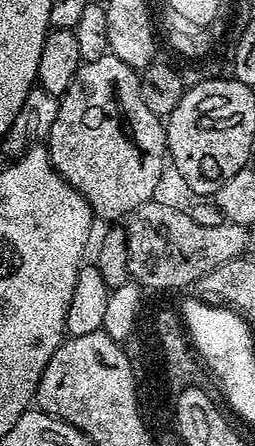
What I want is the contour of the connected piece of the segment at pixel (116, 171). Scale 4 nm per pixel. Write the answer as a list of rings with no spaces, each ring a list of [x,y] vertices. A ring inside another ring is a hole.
[[[105,55],[96,60],[84,60],[79,65],[77,74],[73,78],[73,82],[69,82],[69,86],[63,91],[63,95],[59,97],[59,109],[57,110],[57,122],[53,122],[53,126],[49,130],[49,134],[45,138],[45,147],[49,155],[51,155],[51,165],[55,167],[61,174],[61,178],[65,178],[65,182],[69,182],[69,186],[73,186],[83,195],[89,202],[92,213],[96,217],[99,216],[103,220],[111,220],[107,222],[119,222],[124,218],[130,217],[136,208],[140,208],[142,204],[148,204],[150,200],[156,199],[159,188],[159,179],[163,176],[163,160],[168,159],[167,155],[167,130],[164,121],[157,114],[153,114],[153,110],[149,110],[149,106],[145,106],[145,98],[141,98],[141,86],[139,85],[140,73],[136,69],[129,67],[121,58],[113,55]]]

